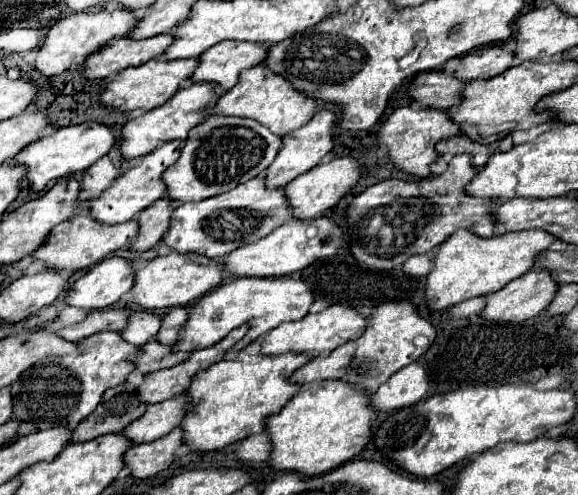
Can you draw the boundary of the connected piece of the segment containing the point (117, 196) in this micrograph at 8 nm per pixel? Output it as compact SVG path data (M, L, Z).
M167 142L163 146L159 146L157 150L153 150L151 154L147 154L137 166L129 168L127 172L123 172L99 198L95 198L91 202L89 208L89 216L101 224L121 224L127 220L133 220L135 214L139 214L141 210L145 210L151 202L159 200L165 196L165 186L161 180L161 174L167 166L171 166L175 162L175 158L179 158L179 142Z

